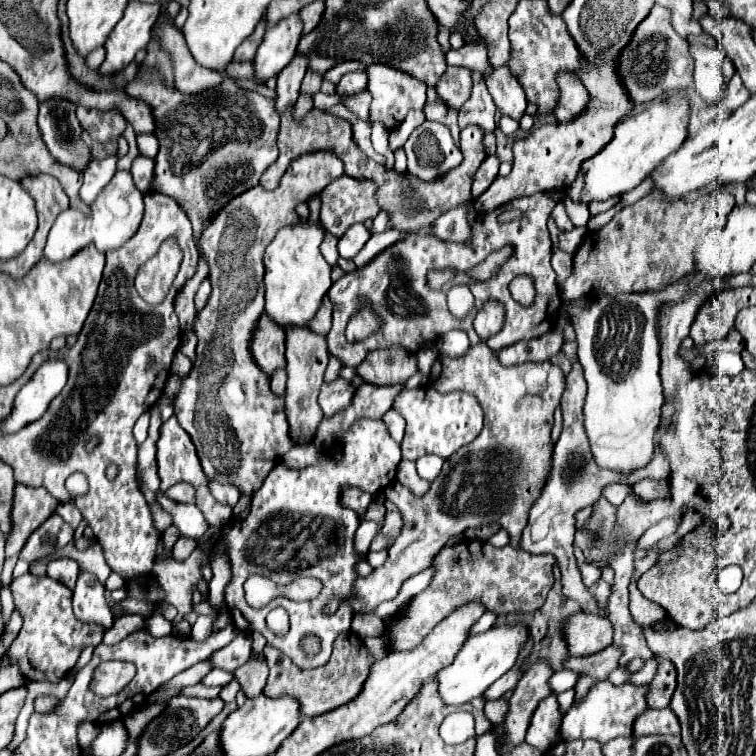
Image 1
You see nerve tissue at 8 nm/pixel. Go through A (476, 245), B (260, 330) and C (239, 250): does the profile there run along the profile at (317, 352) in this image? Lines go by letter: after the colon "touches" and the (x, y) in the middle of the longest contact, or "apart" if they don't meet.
A: touches (326, 346)
B: touches (285, 347)
C: touches (288, 422)

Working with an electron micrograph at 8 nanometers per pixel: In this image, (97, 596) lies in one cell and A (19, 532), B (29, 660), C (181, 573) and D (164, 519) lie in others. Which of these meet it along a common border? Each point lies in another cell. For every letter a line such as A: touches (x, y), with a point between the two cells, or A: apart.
A: apart
B: touches (75, 615)
C: apart
D: apart

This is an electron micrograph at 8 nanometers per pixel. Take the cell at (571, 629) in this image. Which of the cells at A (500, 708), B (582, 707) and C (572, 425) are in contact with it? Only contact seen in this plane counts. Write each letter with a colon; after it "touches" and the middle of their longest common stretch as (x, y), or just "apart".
A: apart
B: apart
C: touches (594, 614)

